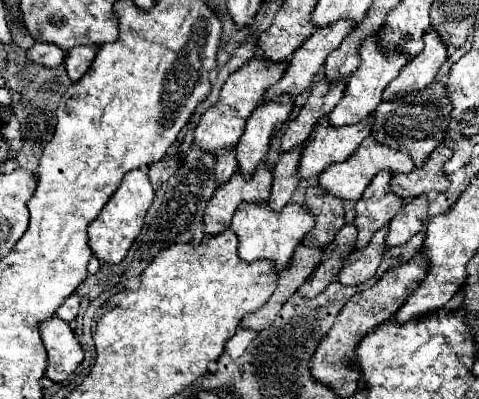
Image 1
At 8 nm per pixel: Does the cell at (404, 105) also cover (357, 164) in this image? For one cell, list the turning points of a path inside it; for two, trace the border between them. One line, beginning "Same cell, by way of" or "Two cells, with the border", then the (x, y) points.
Two cells, with the border (371, 135), (373, 138), (378, 139), (379, 142), (382, 142), (383, 144), (390, 146), (392, 149), (404, 150), (404, 153), (409, 153), (416, 167)

